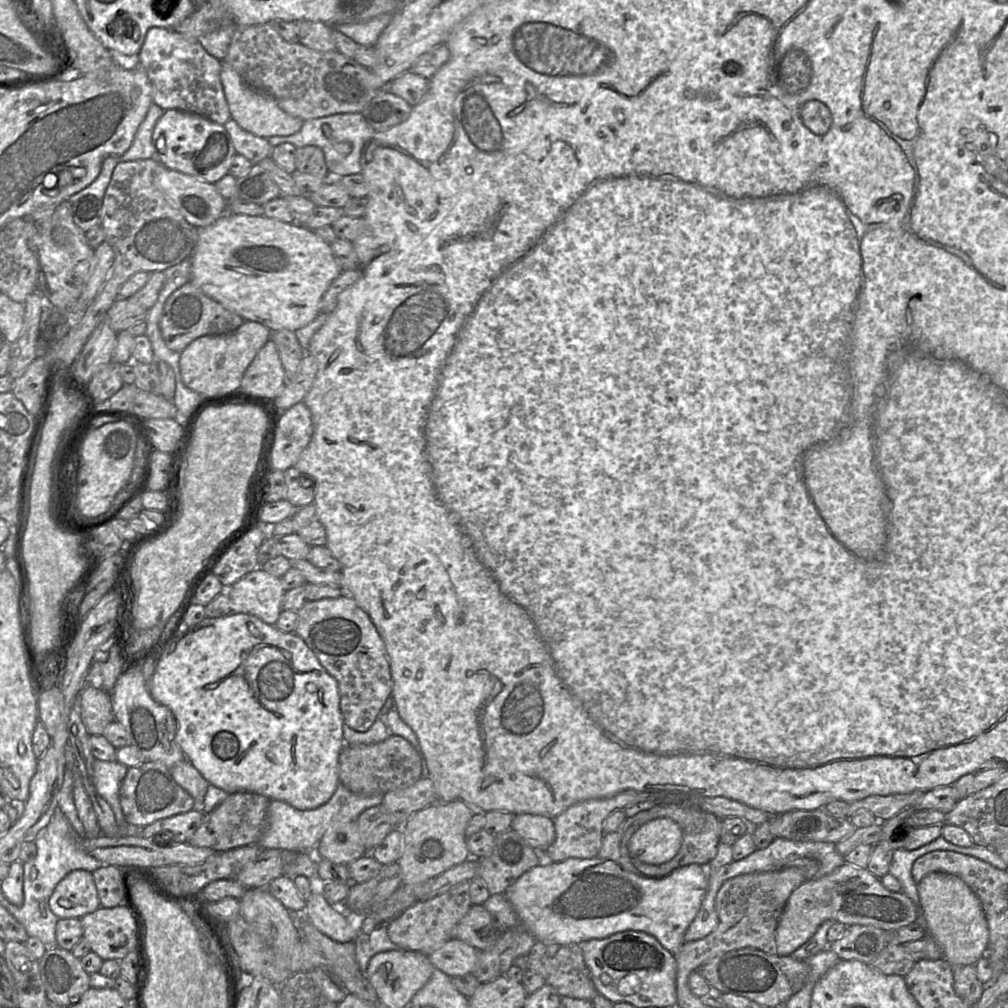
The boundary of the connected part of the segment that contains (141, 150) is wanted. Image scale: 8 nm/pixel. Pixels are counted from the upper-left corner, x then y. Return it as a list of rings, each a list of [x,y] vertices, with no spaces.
[[[153,103],[144,120],[140,124],[130,148],[120,157],[120,161],[136,161],[155,158],[155,147],[152,141],[154,127],[164,113],[157,104]]]

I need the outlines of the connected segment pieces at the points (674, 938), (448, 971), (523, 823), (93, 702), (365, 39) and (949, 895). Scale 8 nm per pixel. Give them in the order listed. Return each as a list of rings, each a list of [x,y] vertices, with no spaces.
[[[543,853],[541,854],[542,862],[520,876],[507,888],[504,894],[517,913],[521,925],[536,939],[536,941],[555,943],[560,945],[560,947],[578,945],[581,942],[592,939],[604,939],[625,931],[642,931],[654,936],[664,948],[672,954],[675,954],[685,943],[684,934],[696,917],[708,888],[708,869],[706,866],[698,864],[681,867],[663,878],[649,878],[644,875],[628,872],[614,861],[600,859],[597,856],[589,859],[568,858],[560,862],[551,862],[543,858]]]
[[[450,939],[429,955],[435,968],[449,977],[472,973],[479,951],[459,939]]]
[[[515,815],[511,829],[538,852],[544,852],[555,840],[554,821],[543,815]]]
[[[93,686],[80,692],[82,721],[89,735],[103,735],[106,726],[115,720],[110,693]]]
[[[383,13],[364,22],[336,24],[334,28],[359,45],[374,46],[391,20],[392,13]]]
[[[934,872],[926,875],[917,890],[930,934],[952,967],[975,965],[988,947],[989,929],[981,902],[959,877]]]

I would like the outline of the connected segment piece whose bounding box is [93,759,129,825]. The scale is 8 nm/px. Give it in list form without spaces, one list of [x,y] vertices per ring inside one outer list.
[[[95,759],[93,763],[96,790],[110,805],[118,825],[127,824],[120,804],[119,792],[128,768],[118,761]]]

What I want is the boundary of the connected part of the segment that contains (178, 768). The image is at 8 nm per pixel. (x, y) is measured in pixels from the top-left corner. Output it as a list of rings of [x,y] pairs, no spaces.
[[[188,759],[177,762],[170,768],[175,781],[194,799],[194,809],[203,812],[203,802],[210,783]]]

